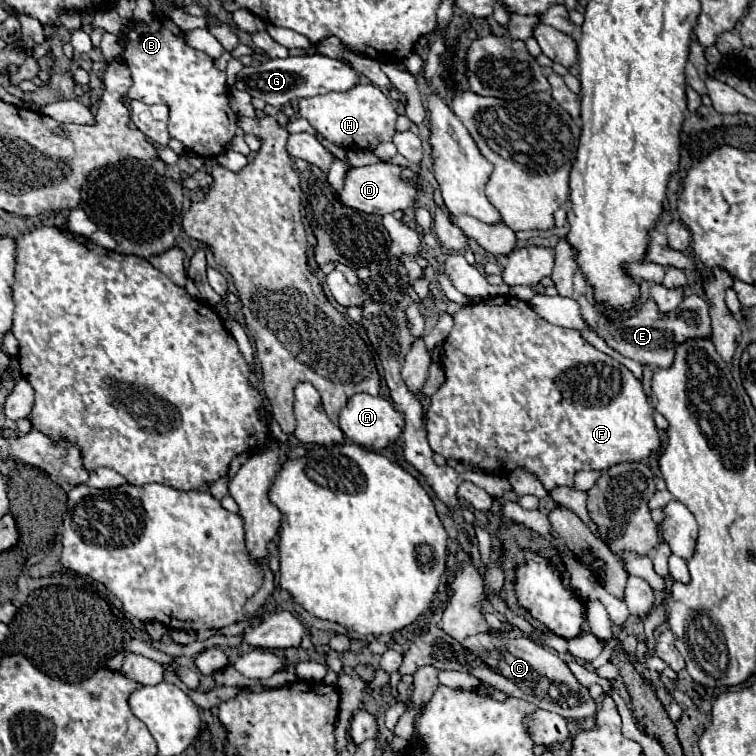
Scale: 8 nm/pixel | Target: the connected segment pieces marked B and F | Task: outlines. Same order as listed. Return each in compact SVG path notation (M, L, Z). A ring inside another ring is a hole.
M155 19L149 25L135 23L125 37L121 59L131 69L131 89L159 89L161 103L169 105L169 135L187 145L187 151L215 159L227 149L237 131L237 115L229 107L227 77L213 67L207 53L185 45L181 29L171 19Z
M509 297L501 305L497 305L493 301L479 301L479 303L467 305L465 309L461 309L455 315L455 327L443 341L443 351L445 351L445 355L443 355L441 367L445 373L445 381L439 387L439 391L435 395L431 395L431 407L427 413L427 441L429 441L431 449L435 453L443 455L445 459L455 459L463 465L475 467L485 473L503 473L503 475L509 475L511 471L521 467L527 473L535 475L547 491L553 491L555 487L571 487L575 473L581 469L605 471L605 469L625 463L625 461L641 461L641 459L647 459L651 453L655 453L661 445L657 427L651 417L653 407L651 407L647 395L643 393L641 383L633 377L633 373L627 367L623 367L619 361L611 359L609 355L605 355L605 353L597 351L593 345L589 345L579 335L577 329L557 327L557 325L551 325L545 319L541 319L529 307L527 301Z

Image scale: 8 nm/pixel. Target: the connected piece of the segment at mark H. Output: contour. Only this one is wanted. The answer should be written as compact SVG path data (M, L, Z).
M359 83L349 91L331 91L319 97L301 99L299 115L305 117L327 141L345 149L359 147L369 151L383 141L391 141L391 137L395 135L397 121L397 113L387 95L383 95L381 89L371 83Z

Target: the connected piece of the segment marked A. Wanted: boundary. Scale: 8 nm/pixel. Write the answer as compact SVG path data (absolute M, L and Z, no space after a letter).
M359 393L355 397L351 397L347 401L347 405L341 409L339 413L339 427L343 431L343 435L361 445L361 447L367 447L367 449L373 449L373 451L379 451L383 447L387 447L389 443L393 443L399 435L401 435L401 429L403 429L403 417L399 411L393 409L391 405L391 399L385 399L385 397L371 397L367 393Z

